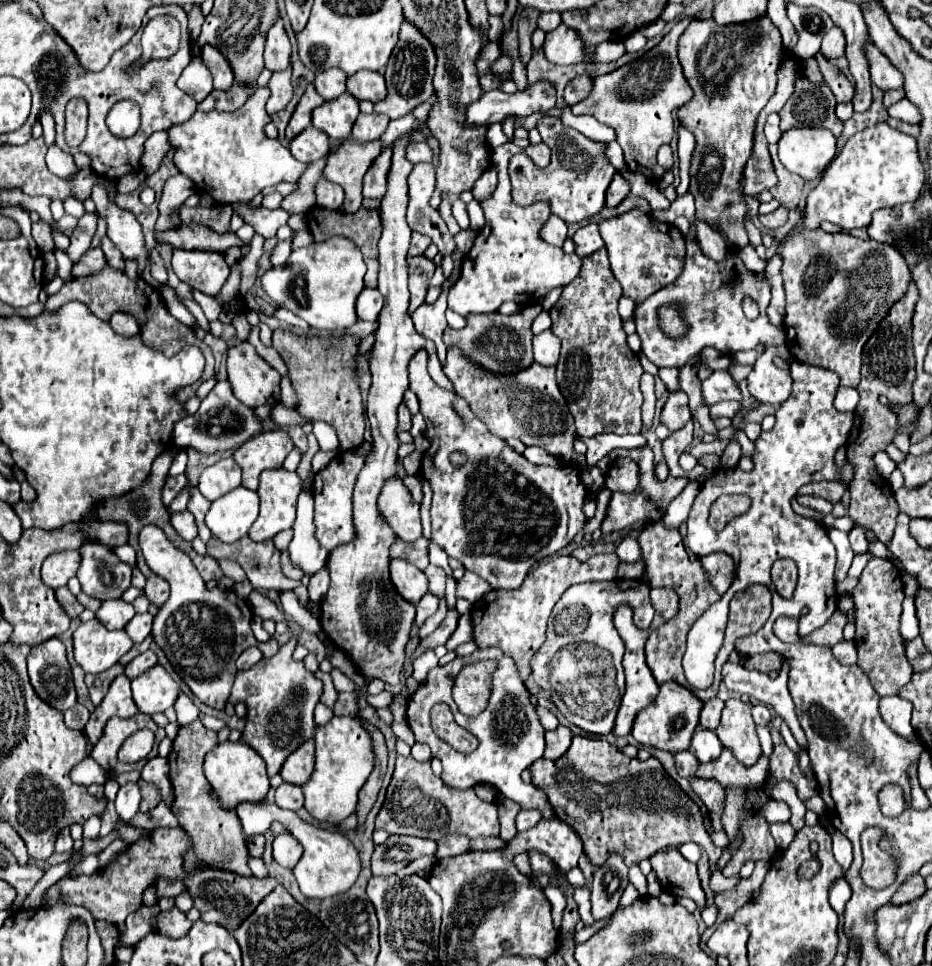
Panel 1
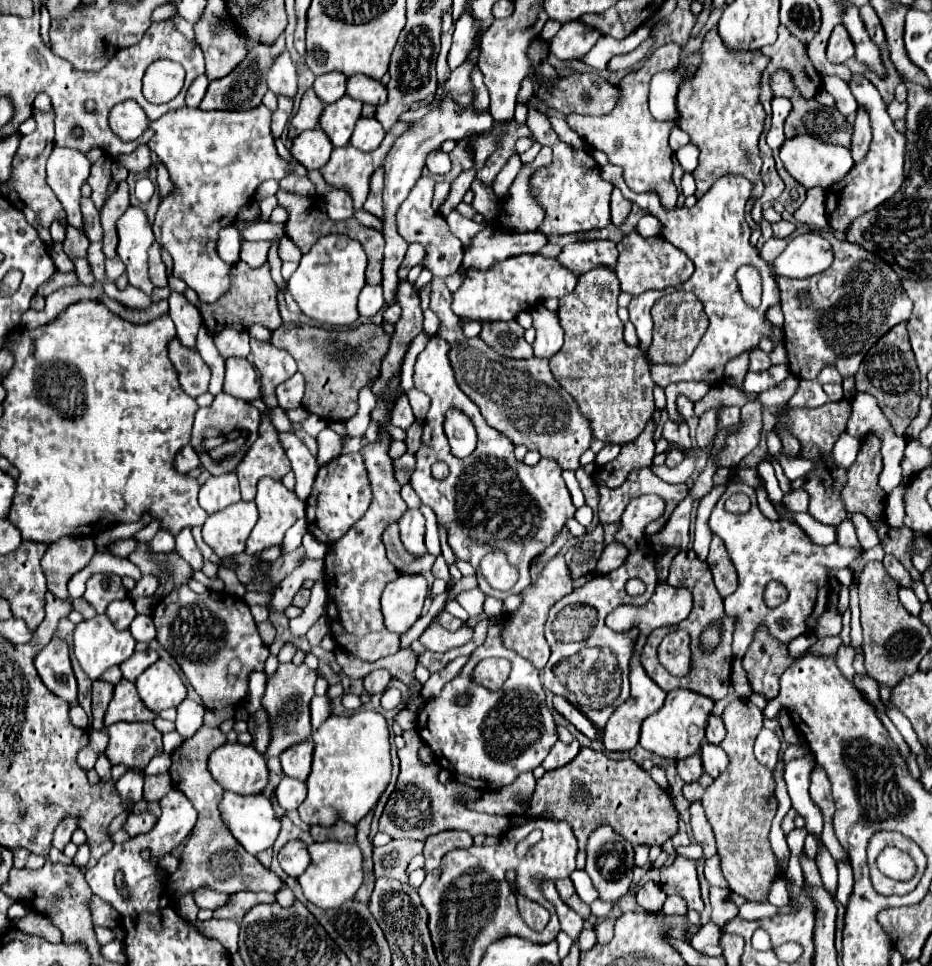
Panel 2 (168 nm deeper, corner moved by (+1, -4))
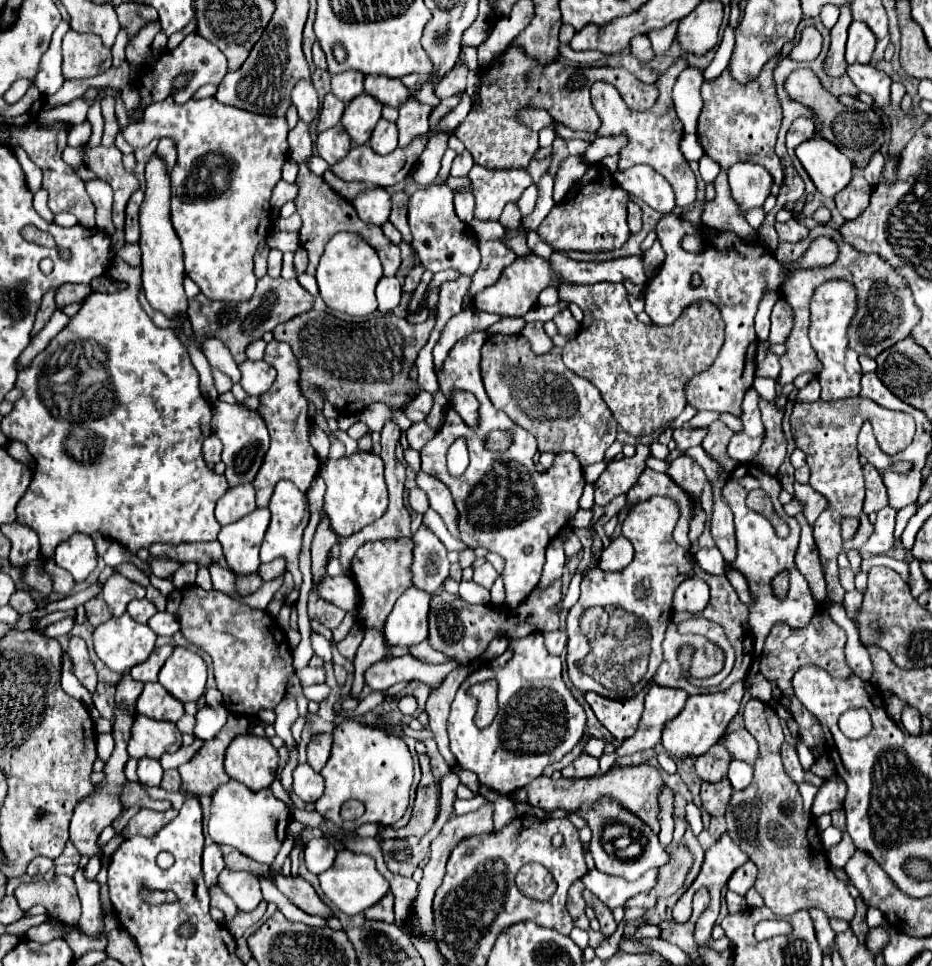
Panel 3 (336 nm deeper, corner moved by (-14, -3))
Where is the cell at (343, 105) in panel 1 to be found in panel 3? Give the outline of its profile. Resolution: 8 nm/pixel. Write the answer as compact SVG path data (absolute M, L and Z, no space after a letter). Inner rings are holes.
M361 94L345 106L341 124L355 144L365 144L369 140L377 120L381 118L381 108L383 104L375 102L369 94Z

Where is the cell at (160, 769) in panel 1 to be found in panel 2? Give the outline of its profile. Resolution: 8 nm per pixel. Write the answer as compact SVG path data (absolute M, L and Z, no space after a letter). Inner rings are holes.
M160 753L160 755L156 755L150 763L148 763L148 767L144 769L144 773L146 775L158 775L158 773L166 773L168 769L170 769L170 757L166 755L166 753Z

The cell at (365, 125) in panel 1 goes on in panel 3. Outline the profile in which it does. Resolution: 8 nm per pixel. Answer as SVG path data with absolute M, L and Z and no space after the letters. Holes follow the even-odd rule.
M381 118L371 134L369 146L377 152L377 154L387 154L393 152L397 148L397 126L385 118Z

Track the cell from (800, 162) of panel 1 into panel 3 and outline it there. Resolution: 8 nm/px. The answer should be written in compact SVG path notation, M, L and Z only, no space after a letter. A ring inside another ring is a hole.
M813 136L801 142L795 154L823 196L833 198L853 178L853 162L829 140Z

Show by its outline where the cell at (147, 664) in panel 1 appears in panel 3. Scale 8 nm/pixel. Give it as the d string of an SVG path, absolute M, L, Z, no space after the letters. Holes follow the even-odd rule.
M173 646L155 648L153 654L151 654L143 664L137 664L135 668L131 668L131 676L133 676L135 680L141 680L141 682L155 682L159 670L161 670L161 666L163 666L165 660L171 656L171 652L173 652Z

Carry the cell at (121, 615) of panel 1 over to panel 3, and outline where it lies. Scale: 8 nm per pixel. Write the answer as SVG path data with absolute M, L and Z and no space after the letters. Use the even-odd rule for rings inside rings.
M143 598L143 600L131 600L129 606L127 606L127 612L135 622L143 624L157 612L157 608L155 608L155 604L151 604L149 600Z

